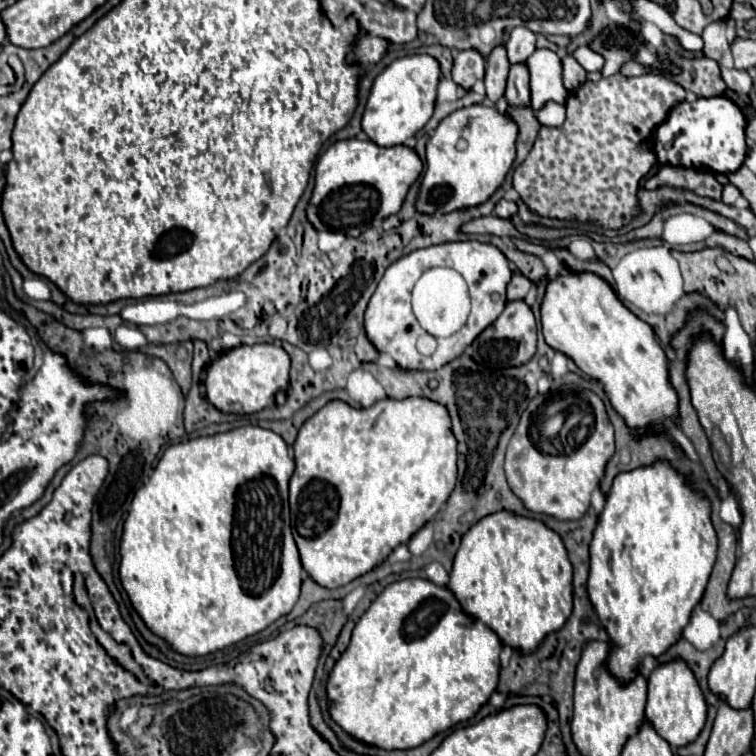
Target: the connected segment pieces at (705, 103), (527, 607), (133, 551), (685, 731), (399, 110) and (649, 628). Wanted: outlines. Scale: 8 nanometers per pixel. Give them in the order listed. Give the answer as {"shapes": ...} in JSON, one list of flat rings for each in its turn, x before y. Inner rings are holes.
{"shapes":[[[725,97,717,99,695,99,675,105,667,119,661,121,653,133,647,137,653,153,657,157,657,165,671,167,693,167,697,171,709,173,735,173,747,155,745,143,745,115,741,109]],[[499,511,487,515,485,519,481,519,481,523,475,523,463,535,461,547,453,561,451,581,447,587,453,591,465,615,487,625,493,633,497,633,503,645,509,645,511,649,527,655,537,651,543,639,549,633,559,631,569,619,569,613,573,609,572,578,573,567,569,563,565,545,555,531,551,531,537,519,527,519,509,511]],[[247,425,229,433,171,445,149,483,135,493,123,523,119,579,143,623,165,639,173,651,187,657,203,657,239,643,291,613,301,589,301,561,289,527,287,503,293,467,295,461,289,455,289,447,277,433],[237,499,245,503,245,551,239,555,239,571,235,569,231,545]],[[673,661,667,665,657,665,647,681,649,691,647,691,647,707,645,707,645,719,647,723,673,747,685,747,693,743,703,725,705,725,705,715,707,715,707,705,705,697,697,685,695,675,683,661]],[[411,55,393,61,373,81,361,119,361,127,367,137,379,147,393,147,403,145,407,137,413,137,417,131,421,131,433,115,439,79,439,63,431,55]],[[655,463,653,467,621,473,613,481,605,509,593,531,587,589,611,641,607,671,619,683,625,685,633,681,639,675,645,657,659,657,681,639,683,627,699,605,715,563,717,535,709,515,711,507,705,495,685,485,685,477,677,475,669,463]]]}

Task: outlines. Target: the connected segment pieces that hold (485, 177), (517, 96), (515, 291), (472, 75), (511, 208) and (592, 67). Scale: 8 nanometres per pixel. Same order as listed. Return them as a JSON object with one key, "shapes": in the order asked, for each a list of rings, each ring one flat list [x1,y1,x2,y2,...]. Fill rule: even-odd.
{"shapes":[[[471,105,471,107,457,109,455,113,445,117,435,129,435,135,427,141,427,153,425,153,427,169,415,203,417,211,423,215,433,215,437,211,451,213,457,209,477,207,485,203,503,185,515,161,515,139,517,139,517,125,507,115,501,115,495,107]],[[511,65,505,99,511,107,531,107,531,89,529,89,529,71,525,65]],[[513,275,511,283,507,285,507,301,523,301,531,289,531,281,525,279,523,275]],[[453,51,453,81,463,89,471,89,475,81,485,77,485,59,477,55,477,51]],[[501,199,495,207,495,215,501,219,511,219,515,213,517,213,517,205,511,201,505,201,505,199]],[[587,46,578,47,573,56,587,72,601,71,604,66,604,59,598,53,593,52]]]}

